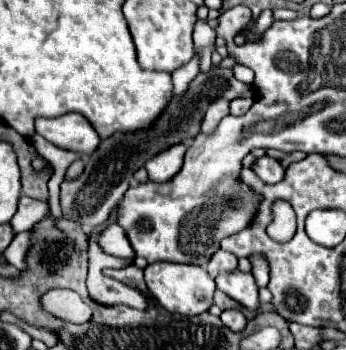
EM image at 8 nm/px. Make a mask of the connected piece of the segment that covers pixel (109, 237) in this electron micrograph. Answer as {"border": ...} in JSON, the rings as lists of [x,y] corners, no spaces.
{"border":[[[110,225],[98,239],[100,247],[110,253],[110,255],[116,255],[116,257],[122,257],[122,259],[134,259],[136,253],[126,237],[126,231],[120,227],[120,225]]]}

